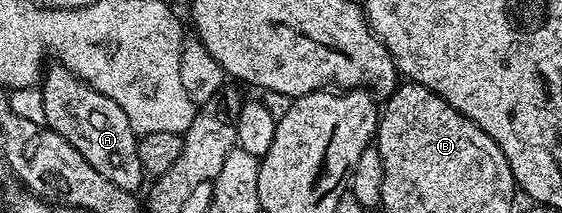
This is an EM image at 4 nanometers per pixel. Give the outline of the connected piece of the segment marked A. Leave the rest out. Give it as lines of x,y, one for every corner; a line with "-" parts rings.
50,66
42,74
44,125
58,132
58,136
62,136
62,140
66,140
70,148
75,148
82,155
82,160
86,160
86,164
94,168
94,172
106,176
106,180
118,184
118,188
139,191
139,186
145,185
146,175
138,156
138,134
130,128
126,112
122,112
122,108
118,108
118,104
114,104
110,96
102,96
102,92
85,84
65,66

